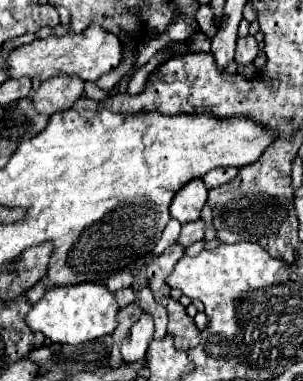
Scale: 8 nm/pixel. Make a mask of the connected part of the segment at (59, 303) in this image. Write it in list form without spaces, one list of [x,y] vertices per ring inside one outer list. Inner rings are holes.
[[[75,284],[75,286],[55,286],[45,292],[45,296],[33,304],[25,316],[27,326],[33,332],[43,332],[45,338],[59,344],[81,344],[107,334],[113,334],[117,328],[119,304],[113,292],[105,284]]]

